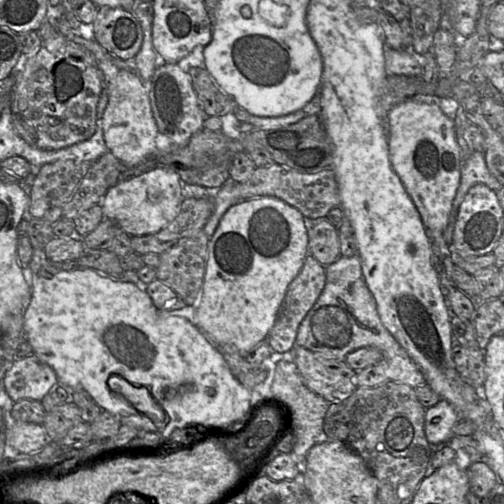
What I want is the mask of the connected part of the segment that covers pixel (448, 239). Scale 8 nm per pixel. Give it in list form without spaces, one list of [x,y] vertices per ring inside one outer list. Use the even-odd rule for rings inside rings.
[[[473,151],[466,162],[462,164],[461,178],[452,203],[448,224],[442,233],[446,244],[453,243],[453,232],[459,207],[469,189],[476,184],[485,184],[495,192],[502,187],[501,183],[489,171],[484,153],[479,151]]]

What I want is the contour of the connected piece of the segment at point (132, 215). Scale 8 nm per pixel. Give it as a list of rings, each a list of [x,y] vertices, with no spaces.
[[[154,168],[111,186],[101,201],[101,207],[104,218],[114,222],[130,236],[142,236],[159,232],[172,222],[179,214],[183,200],[183,188],[180,176],[170,169]]]

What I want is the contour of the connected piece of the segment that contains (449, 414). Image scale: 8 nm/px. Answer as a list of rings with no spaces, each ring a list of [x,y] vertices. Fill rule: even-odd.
[[[444,399],[425,410],[424,431],[431,445],[448,443],[453,437],[453,426],[459,416],[458,411]]]

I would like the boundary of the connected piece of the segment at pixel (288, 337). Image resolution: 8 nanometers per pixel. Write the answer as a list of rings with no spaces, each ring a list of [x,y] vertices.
[[[309,253],[304,260],[302,269],[288,286],[277,320],[267,337],[267,342],[273,351],[284,353],[293,349],[298,328],[322,293],[325,282],[325,267]]]

